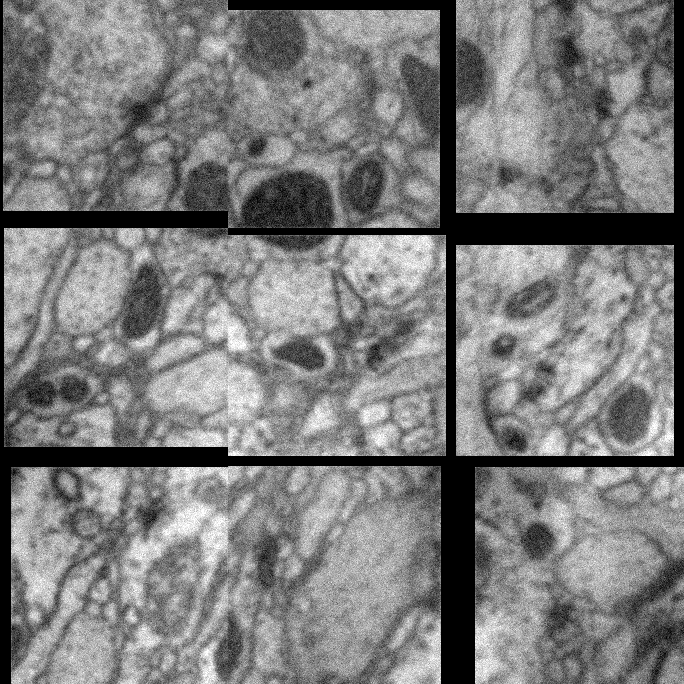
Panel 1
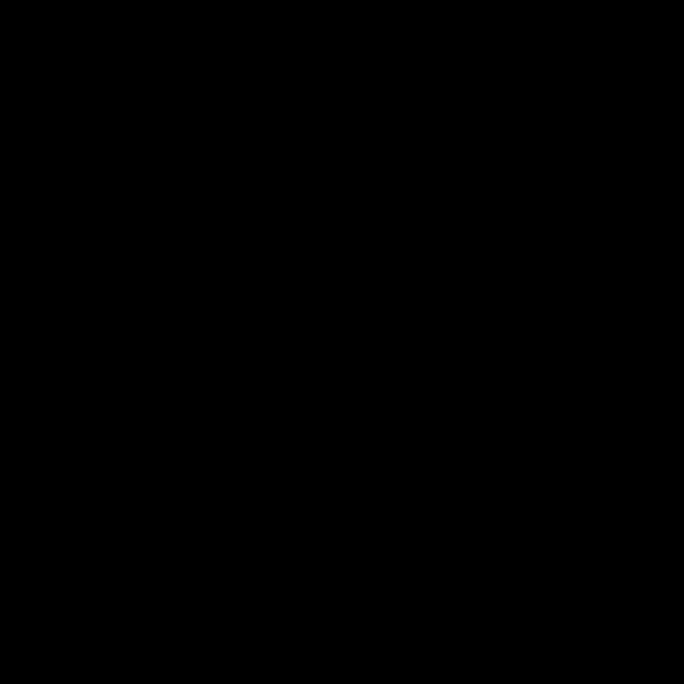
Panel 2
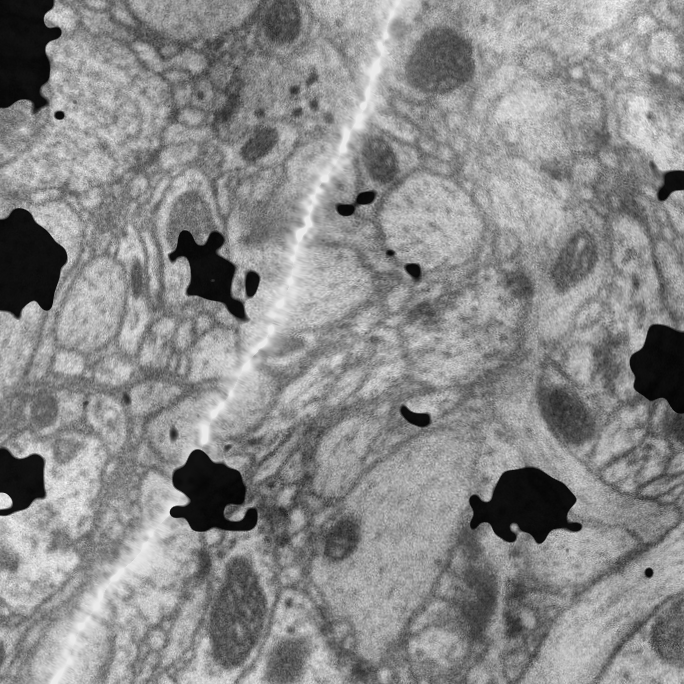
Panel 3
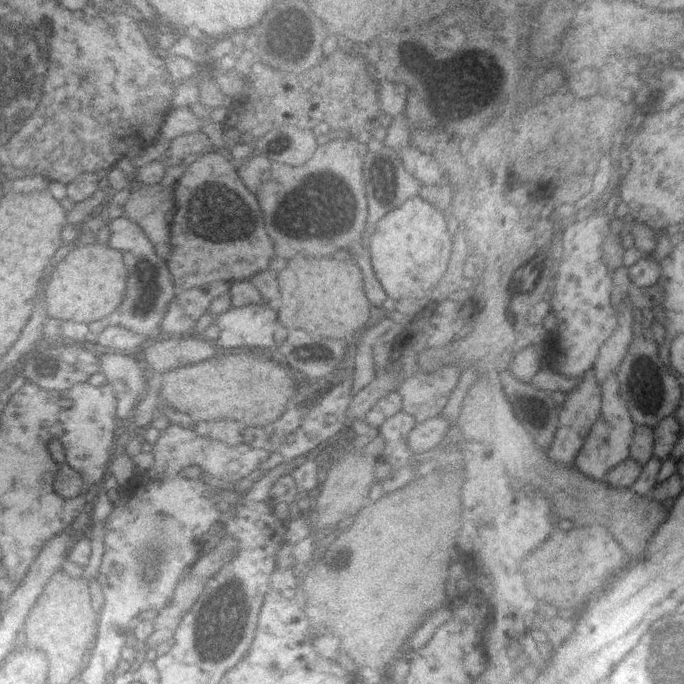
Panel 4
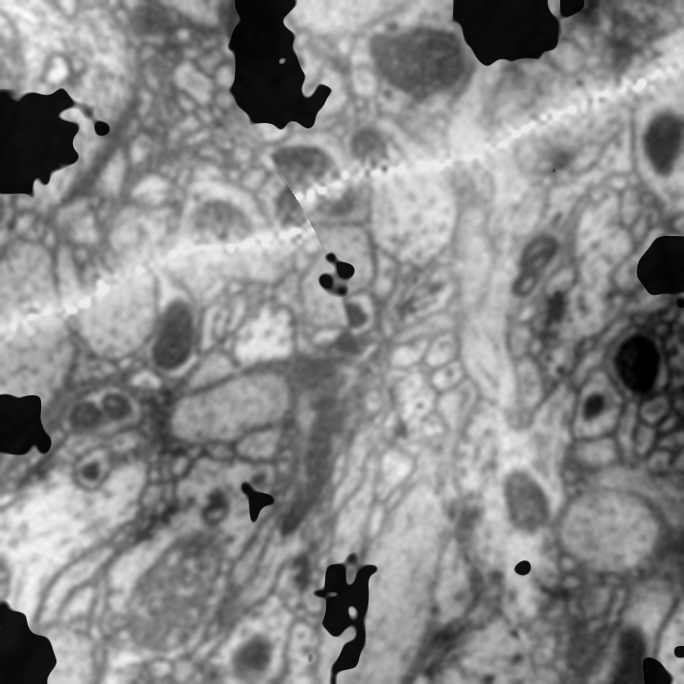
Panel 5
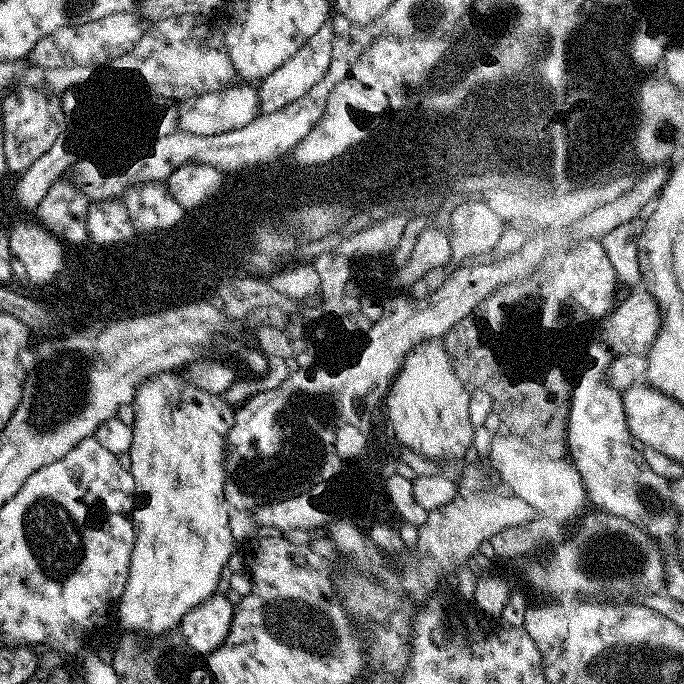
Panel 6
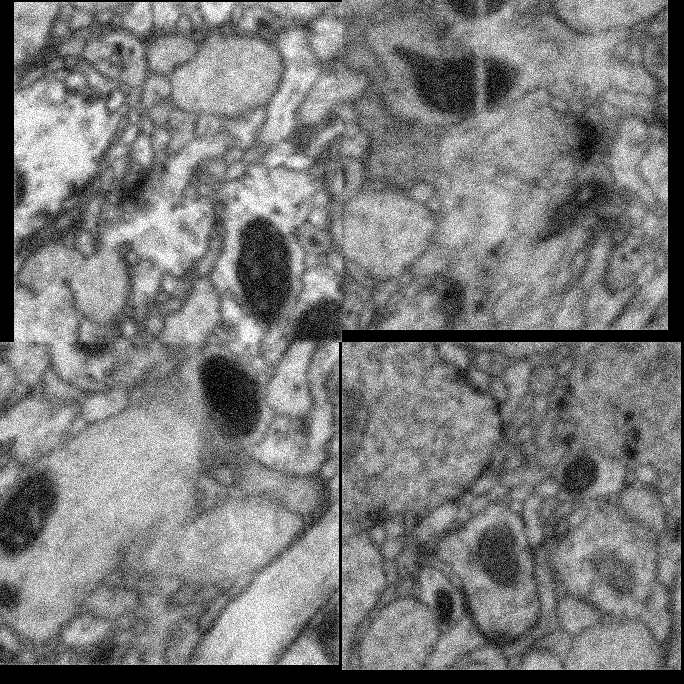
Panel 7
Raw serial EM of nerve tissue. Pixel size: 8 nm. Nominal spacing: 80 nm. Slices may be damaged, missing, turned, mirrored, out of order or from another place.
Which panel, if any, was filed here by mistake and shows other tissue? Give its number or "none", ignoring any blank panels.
6

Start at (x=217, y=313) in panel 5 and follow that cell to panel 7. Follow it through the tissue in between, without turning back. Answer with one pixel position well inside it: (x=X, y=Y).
(x=167, y=7)

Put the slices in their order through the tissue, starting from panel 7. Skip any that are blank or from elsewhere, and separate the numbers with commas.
7, 3, 4, 1, 5

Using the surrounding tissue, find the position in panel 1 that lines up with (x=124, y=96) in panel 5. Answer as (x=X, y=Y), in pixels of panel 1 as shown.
(x=144, y=73)

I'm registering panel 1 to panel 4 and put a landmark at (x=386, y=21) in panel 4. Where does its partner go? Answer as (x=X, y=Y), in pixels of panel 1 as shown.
(x=391, y=25)

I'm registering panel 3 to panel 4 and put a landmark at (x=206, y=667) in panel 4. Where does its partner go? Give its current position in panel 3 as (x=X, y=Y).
(x=224, y=672)

